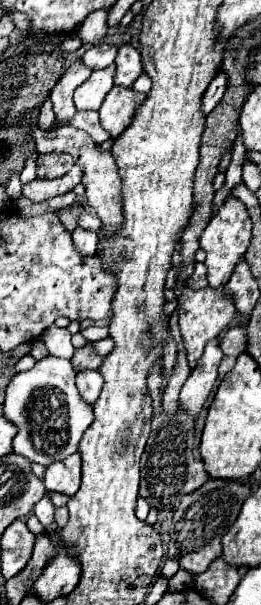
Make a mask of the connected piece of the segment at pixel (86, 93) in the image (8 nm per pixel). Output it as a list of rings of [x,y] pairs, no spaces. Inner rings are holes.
[[[115,64],[99,72],[93,72],[73,94],[77,110],[99,110],[103,98],[113,86],[113,74],[115,74]]]

